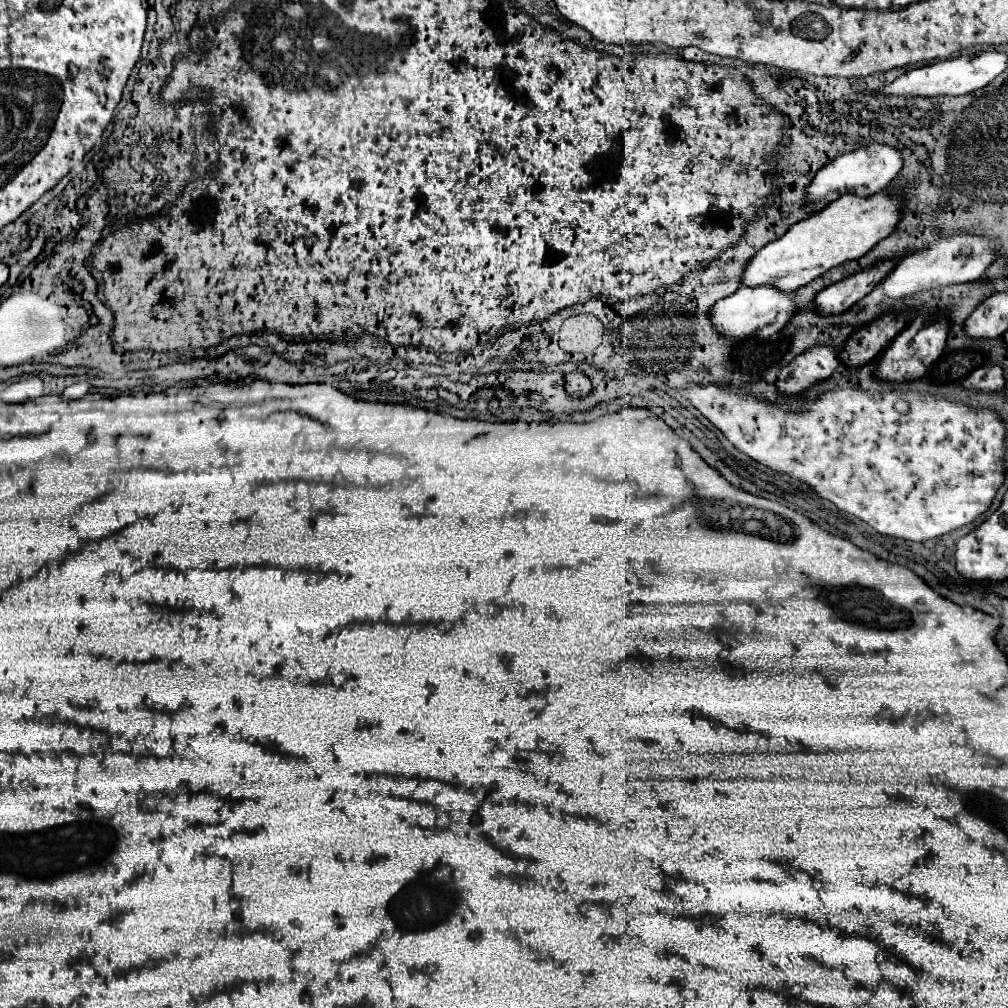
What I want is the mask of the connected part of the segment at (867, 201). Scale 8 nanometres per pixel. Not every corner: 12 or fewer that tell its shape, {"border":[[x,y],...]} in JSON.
{"border":[[844,195],[794,223],[740,285],[796,291],[892,233],[900,195]]}

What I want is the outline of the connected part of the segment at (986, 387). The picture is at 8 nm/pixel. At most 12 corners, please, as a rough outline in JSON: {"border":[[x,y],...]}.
{"border":[[978,367],[962,383],[970,391],[996,393],[1004,387],[1004,371]]}

